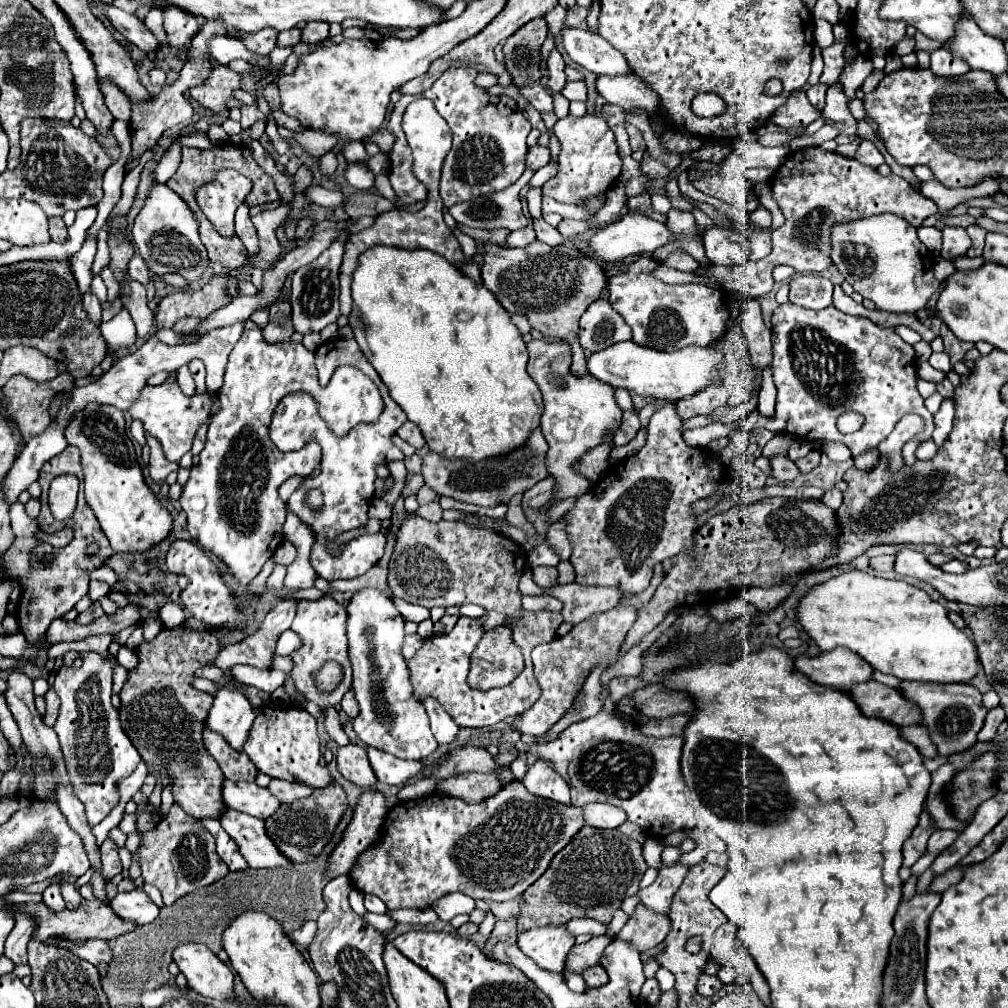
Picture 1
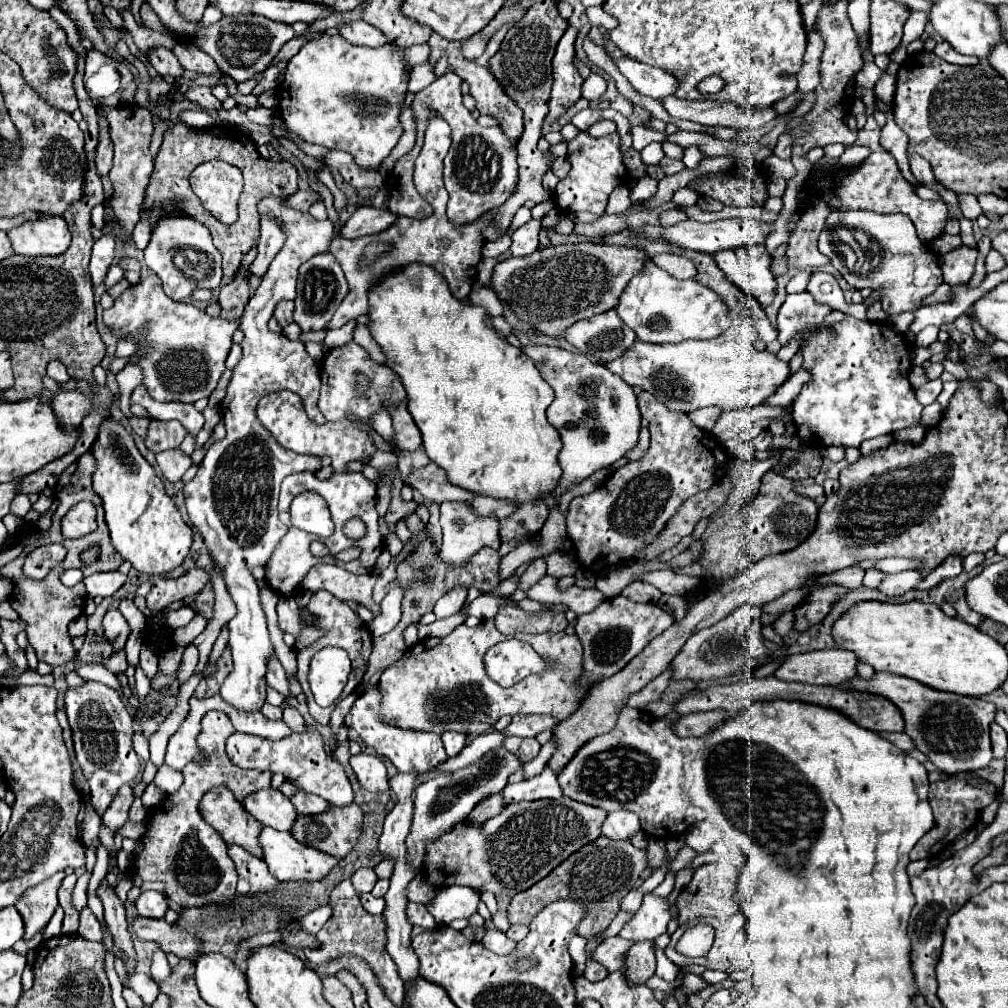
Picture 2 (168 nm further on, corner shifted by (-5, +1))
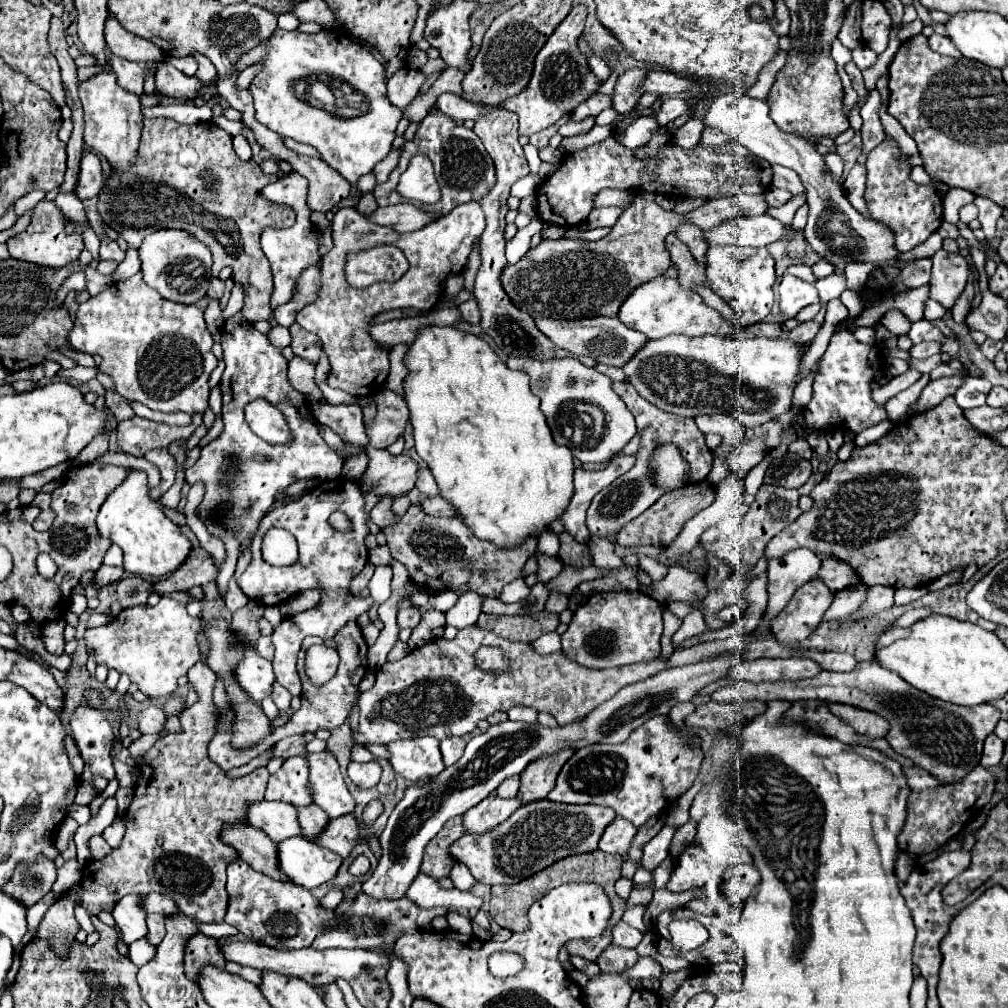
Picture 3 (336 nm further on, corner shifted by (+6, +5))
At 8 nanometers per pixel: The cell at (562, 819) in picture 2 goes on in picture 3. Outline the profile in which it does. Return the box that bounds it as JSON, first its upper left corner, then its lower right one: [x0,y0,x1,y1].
[449,798,615,884]

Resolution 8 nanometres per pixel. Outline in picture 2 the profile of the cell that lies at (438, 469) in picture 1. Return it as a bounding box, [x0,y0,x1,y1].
[404,462,474,504]

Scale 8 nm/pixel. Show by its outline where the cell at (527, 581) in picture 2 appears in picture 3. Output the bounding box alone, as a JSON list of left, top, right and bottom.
[383,504,537,596]

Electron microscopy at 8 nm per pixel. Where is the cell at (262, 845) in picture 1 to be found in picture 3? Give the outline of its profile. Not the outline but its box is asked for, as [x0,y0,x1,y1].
[277,836,343,888]

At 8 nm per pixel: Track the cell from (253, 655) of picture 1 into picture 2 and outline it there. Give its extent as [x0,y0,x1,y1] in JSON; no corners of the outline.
[266,656,290,698]

